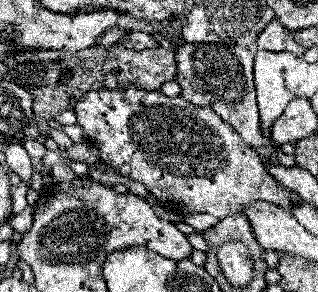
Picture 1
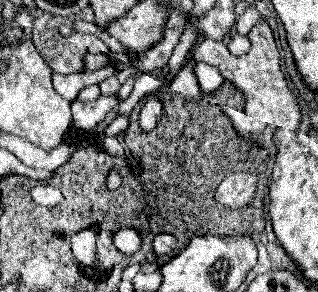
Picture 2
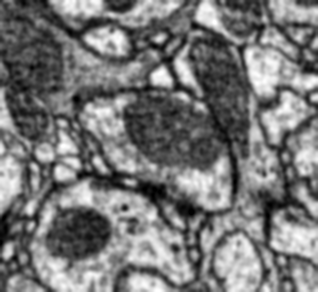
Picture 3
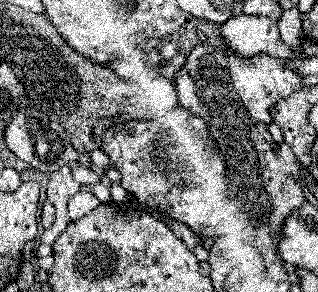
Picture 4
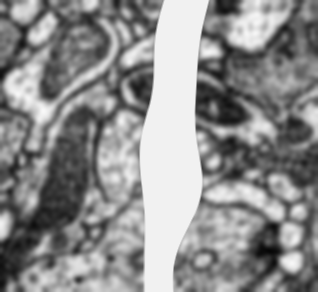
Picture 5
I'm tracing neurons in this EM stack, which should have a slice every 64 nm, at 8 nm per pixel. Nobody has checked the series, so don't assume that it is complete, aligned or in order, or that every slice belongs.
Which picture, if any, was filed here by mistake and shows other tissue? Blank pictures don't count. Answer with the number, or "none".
2

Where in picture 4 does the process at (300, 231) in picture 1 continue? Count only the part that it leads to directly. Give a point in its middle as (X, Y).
(309, 241)

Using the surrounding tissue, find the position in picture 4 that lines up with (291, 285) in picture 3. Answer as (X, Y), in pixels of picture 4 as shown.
(296, 291)

